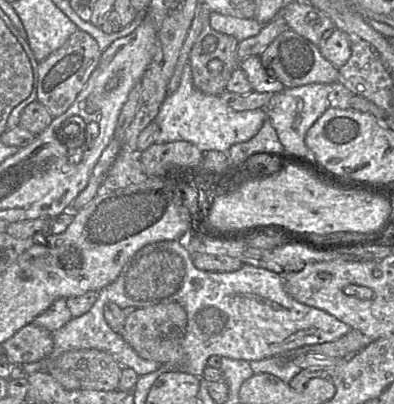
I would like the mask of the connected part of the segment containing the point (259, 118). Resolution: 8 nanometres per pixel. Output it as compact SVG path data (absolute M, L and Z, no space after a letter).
M188 62L183 68L177 90L167 95L154 119L158 127L155 132L155 143L187 141L197 146L202 152L210 150L228 152L232 145L253 138L266 118L264 108L237 112L227 106L220 96L205 94L196 89Z

